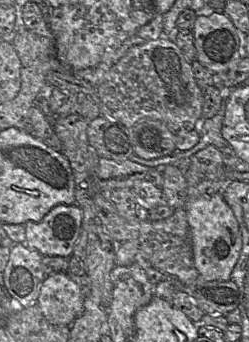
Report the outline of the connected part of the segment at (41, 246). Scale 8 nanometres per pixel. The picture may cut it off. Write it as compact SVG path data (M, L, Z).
M77 204L56 205L41 221L25 224L24 244L42 256L69 258L80 237L82 220Z

